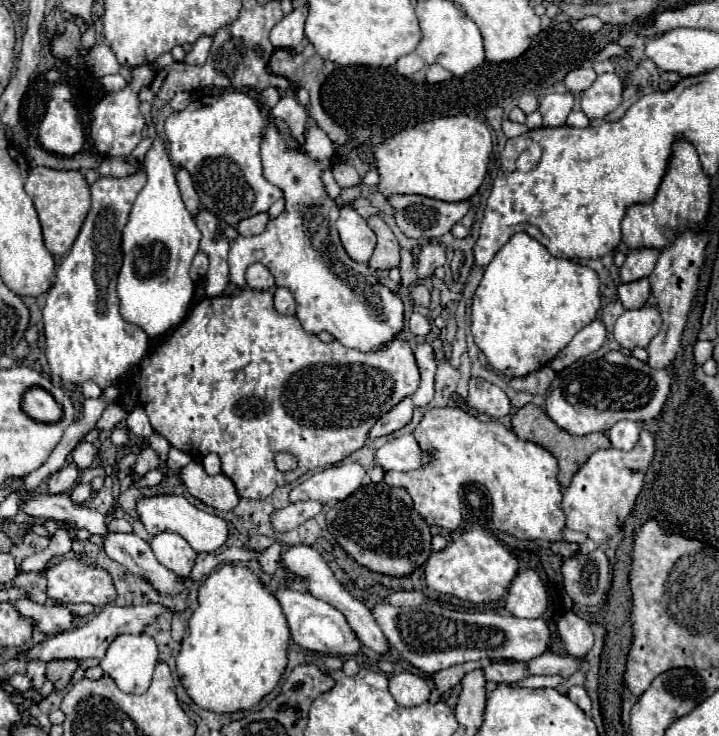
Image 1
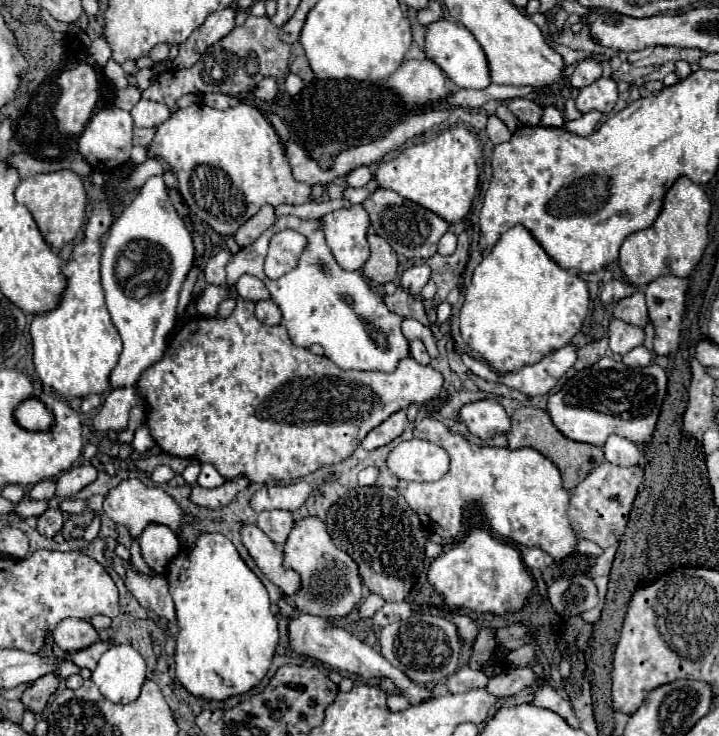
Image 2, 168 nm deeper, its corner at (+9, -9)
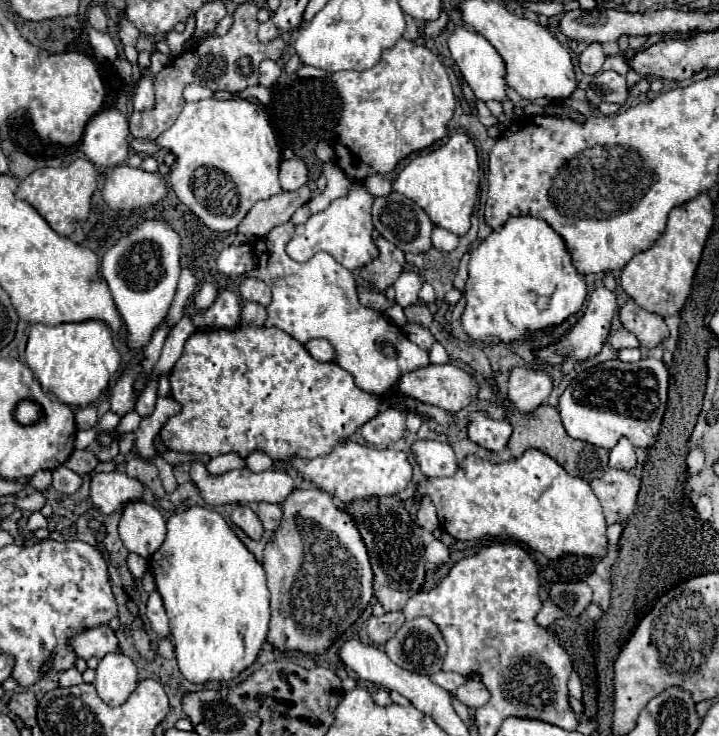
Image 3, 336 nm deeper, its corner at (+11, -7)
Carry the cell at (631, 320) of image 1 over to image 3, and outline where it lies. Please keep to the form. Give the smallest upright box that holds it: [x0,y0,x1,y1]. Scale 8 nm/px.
[609,328,639,350]

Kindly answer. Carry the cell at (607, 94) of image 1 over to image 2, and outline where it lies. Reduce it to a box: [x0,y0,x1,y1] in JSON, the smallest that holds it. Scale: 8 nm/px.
[577,78,617,114]

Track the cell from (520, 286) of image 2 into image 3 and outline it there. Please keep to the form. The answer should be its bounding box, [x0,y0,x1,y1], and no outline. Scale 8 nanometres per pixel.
[461,216,585,346]

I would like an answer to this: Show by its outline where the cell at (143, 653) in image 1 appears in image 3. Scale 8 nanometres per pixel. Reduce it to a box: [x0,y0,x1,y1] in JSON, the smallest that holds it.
[95,652,137,706]

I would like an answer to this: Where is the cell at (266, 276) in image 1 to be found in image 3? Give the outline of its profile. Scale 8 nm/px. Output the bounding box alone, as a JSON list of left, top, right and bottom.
[239,278,271,306]

